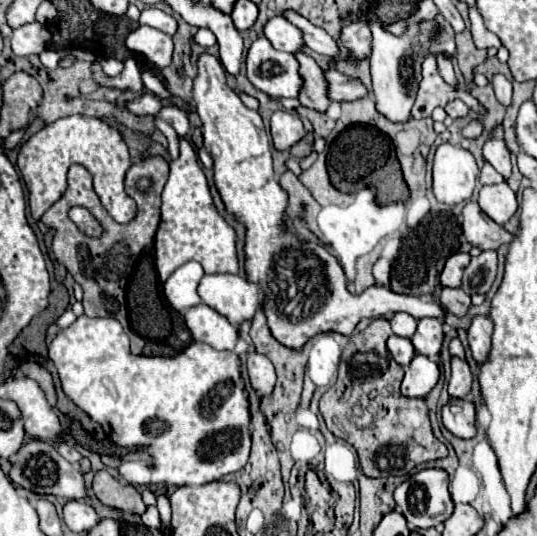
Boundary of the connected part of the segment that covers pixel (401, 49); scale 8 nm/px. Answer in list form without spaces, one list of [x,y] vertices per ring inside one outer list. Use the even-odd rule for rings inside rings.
[[[439,16],[433,22],[411,24],[403,36],[393,36],[381,28],[381,22],[375,18],[367,20],[373,32],[373,52],[371,52],[371,78],[373,78],[373,96],[377,104],[377,112],[395,124],[403,124],[411,120],[411,106],[415,102],[415,94],[421,82],[421,62],[427,54],[447,54],[455,56],[455,32],[453,28]]]

